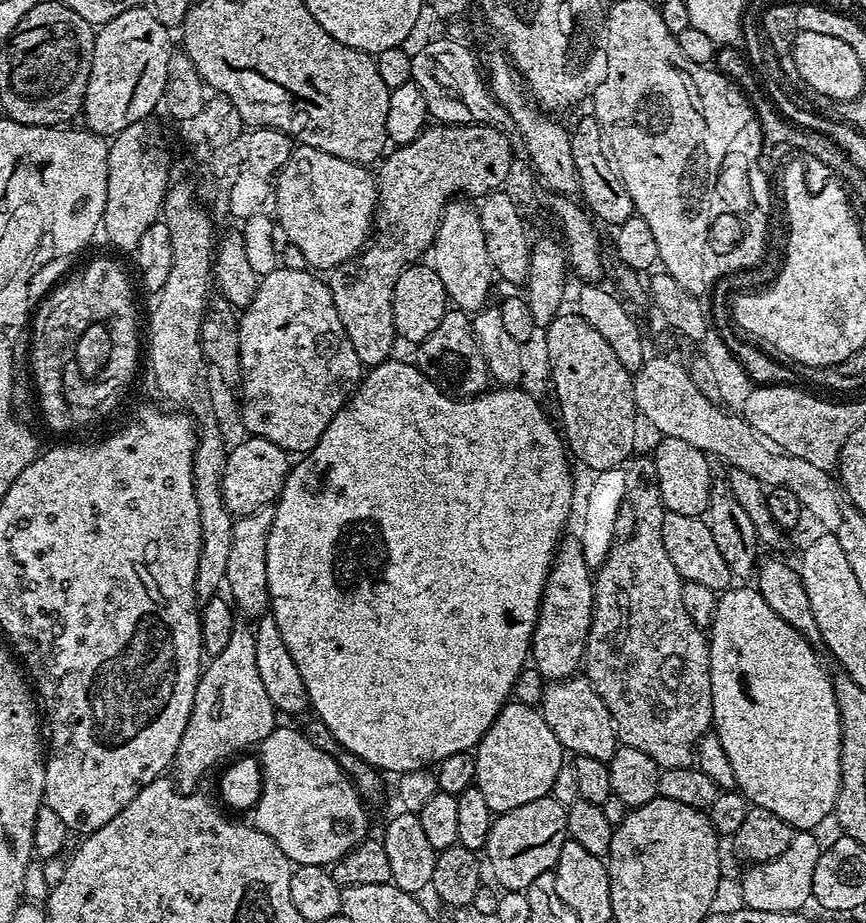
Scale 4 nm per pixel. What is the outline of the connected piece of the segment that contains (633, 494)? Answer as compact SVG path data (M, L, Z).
M636 454L627 461L627 501L633 506L636 524L632 532L613 544L602 567L595 569L596 601L592 607L592 625L584 651L583 671L606 702L616 724L616 738L623 747L650 754L661 770L691 768L696 744L712 728L712 691L710 690L709 637L686 614L682 606L681 580L666 546L662 546L662 518L666 511L658 486L658 466L651 455Z

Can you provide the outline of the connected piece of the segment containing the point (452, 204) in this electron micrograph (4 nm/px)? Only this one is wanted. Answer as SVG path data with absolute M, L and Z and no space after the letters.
M464 198L449 200L444 208L444 217L436 231L430 249L432 269L442 278L449 301L459 311L475 314L489 303L488 291L492 288L494 273L486 250L486 234L482 234L479 211Z

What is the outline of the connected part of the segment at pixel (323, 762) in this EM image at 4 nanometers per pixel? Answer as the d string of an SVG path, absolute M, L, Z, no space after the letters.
M278 726L258 745L258 759L263 780L261 796L251 813L251 823L262 834L274 838L278 850L286 854L293 865L322 864L331 866L352 848L357 848L362 841L369 839L368 812L364 809L366 800L353 783L337 757L330 752L323 752L305 738L299 727L284 728Z

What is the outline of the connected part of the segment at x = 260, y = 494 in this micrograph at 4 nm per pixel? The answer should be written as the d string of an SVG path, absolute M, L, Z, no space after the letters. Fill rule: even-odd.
M248 436L244 438L244 441L236 449L233 450L232 448L227 453L225 470L221 478L222 498L232 516L239 518L254 514L260 507L271 505L279 497L280 491L284 489L289 467L289 453L283 452L278 446L274 446L274 442L266 442L266 438L262 438L261 436Z

